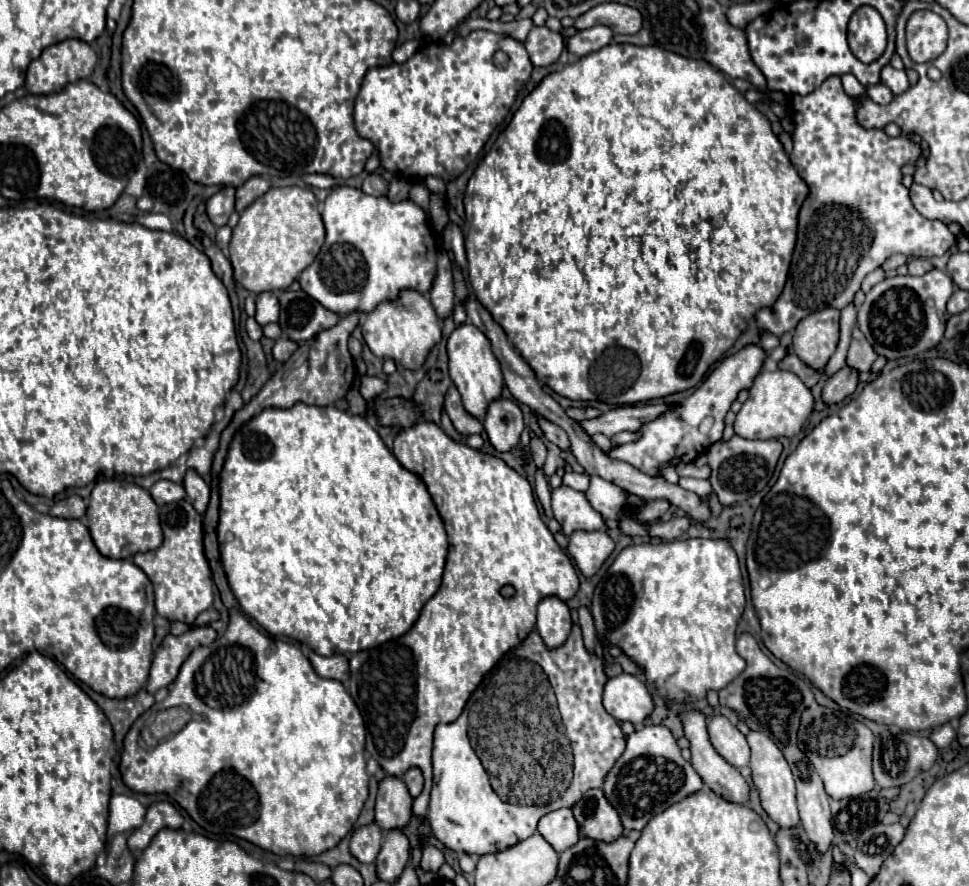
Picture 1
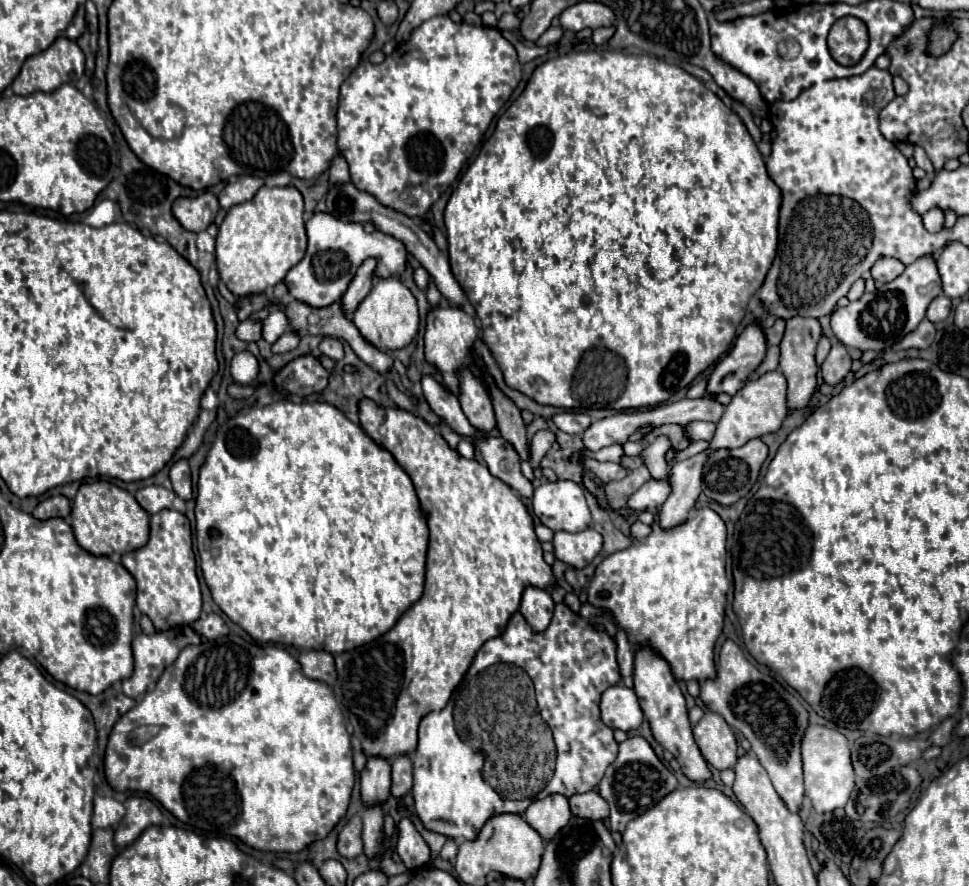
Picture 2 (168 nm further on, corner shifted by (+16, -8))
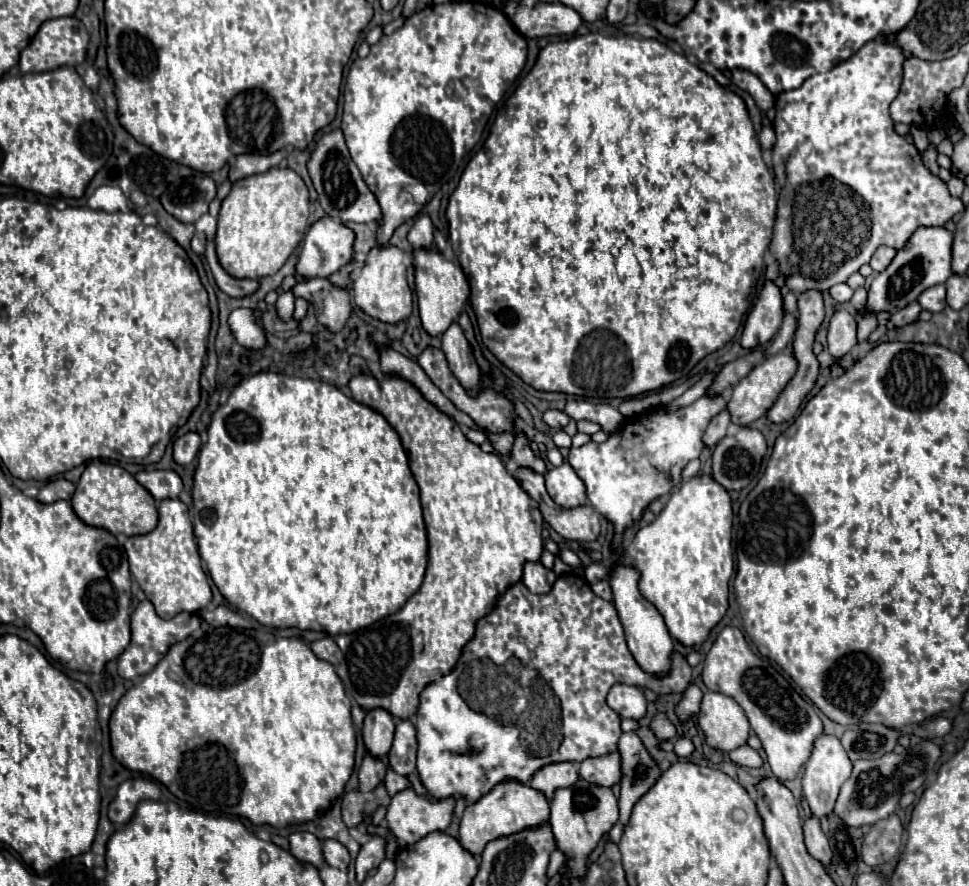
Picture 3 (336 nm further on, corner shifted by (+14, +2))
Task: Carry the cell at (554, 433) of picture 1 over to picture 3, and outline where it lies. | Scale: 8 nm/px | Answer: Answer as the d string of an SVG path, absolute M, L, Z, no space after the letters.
M546 410L542 420L544 420L544 424L548 424L554 430L562 430L570 422L570 418L564 412L560 412L560 410Z

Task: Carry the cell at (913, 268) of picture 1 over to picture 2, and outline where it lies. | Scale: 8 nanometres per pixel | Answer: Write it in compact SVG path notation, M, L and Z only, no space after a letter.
M880 258L874 266L872 266L872 278L876 282L892 282L896 276L900 276L904 270L904 264L896 258Z

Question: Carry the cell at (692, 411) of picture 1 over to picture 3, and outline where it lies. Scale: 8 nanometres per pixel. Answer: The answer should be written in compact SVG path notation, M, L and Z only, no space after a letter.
M766 282L754 308L746 318L742 340L740 340L742 348L754 350L758 346L766 346L778 332L780 324L782 324L780 290L772 282Z

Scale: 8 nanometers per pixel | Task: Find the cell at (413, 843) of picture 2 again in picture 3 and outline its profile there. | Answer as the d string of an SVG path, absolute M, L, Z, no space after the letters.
M412 788L398 792L386 812L390 832L404 844L416 844L432 832L444 832L452 820L454 798L428 800Z

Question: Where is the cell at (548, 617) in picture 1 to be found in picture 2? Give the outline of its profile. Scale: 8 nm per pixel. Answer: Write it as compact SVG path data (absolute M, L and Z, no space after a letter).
M528 586L524 590L520 612L524 614L524 618L534 630L542 632L548 628L552 620L552 610L554 610L554 602L548 590L542 590L536 586Z

